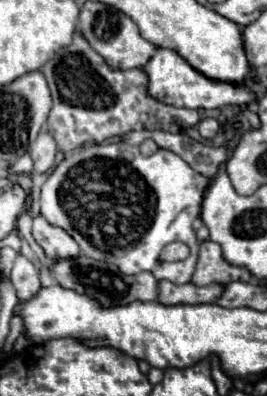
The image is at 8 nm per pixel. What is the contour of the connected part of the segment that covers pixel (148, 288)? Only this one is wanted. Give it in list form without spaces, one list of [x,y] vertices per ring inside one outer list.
[[[78,255],[74,259],[56,259],[48,263],[56,283],[64,289],[72,289],[80,295],[88,295],[96,299],[102,307],[118,307],[118,305],[128,305],[134,301],[156,301],[158,291],[156,291],[156,279],[152,273],[138,273],[138,275],[124,275],[120,273],[112,263],[96,261],[86,255]]]

